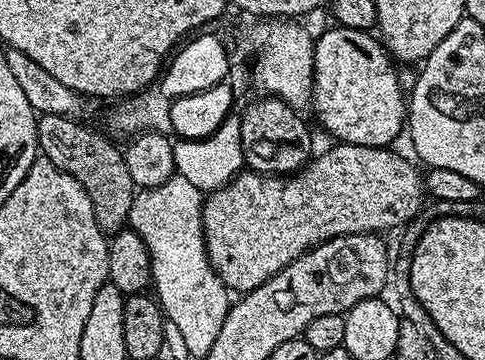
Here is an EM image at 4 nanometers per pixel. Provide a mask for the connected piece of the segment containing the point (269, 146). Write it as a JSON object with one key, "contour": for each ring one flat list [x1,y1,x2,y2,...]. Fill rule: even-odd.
{"contour":[[259,97,239,115,243,161,252,171,265,175,286,175,307,166,312,158,311,131,304,116,285,101,274,97]]}

